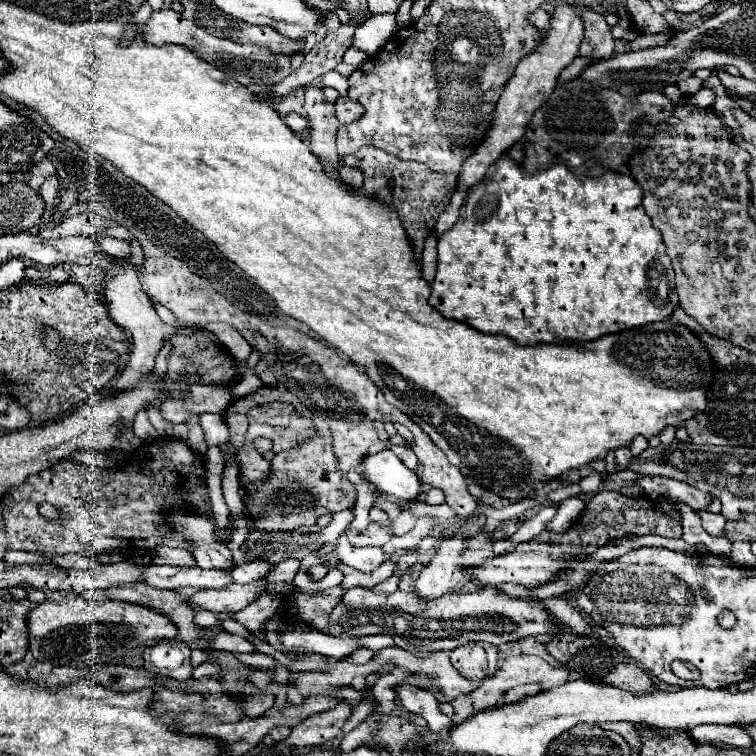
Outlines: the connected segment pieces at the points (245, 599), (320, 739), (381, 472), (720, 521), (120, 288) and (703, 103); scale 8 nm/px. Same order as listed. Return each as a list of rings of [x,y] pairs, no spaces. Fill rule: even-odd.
[[[260,578],[252,584],[228,584],[224,588],[198,590],[186,602],[194,610],[210,610],[218,612],[240,612],[248,604],[252,604],[266,590],[266,578]]]
[[[340,702],[332,710],[312,714],[312,716],[308,716],[308,720],[298,722],[292,728],[288,740],[276,744],[276,750],[290,750],[292,746],[306,748],[306,746],[326,744],[328,740],[334,740],[340,734],[342,726],[350,718],[350,714],[352,714],[352,706],[348,702]]]
[[[392,450],[366,454],[364,474],[376,488],[388,496],[394,496],[396,500],[408,502],[422,494],[418,474],[408,470]]]
[[[698,512],[702,516],[704,522],[704,530],[710,536],[724,536],[724,518],[720,514],[712,514],[712,512]]]
[[[118,260],[116,266],[112,266],[112,270],[108,270],[108,272],[116,272],[116,274],[108,274],[104,278],[104,282],[102,282],[102,288],[104,288],[104,294],[106,294],[104,304],[108,306],[108,316],[118,326],[122,326],[124,330],[128,330],[130,336],[132,336],[132,350],[130,350],[130,356],[128,356],[128,362],[124,364],[124,370],[120,372],[120,376],[112,380],[110,394],[116,394],[120,390],[134,390],[134,388],[138,388],[138,384],[142,382],[142,378],[152,372],[152,368],[154,368],[154,356],[158,354],[164,336],[168,332],[176,332],[176,330],[174,330],[174,326],[168,326],[168,324],[164,324],[158,318],[158,314],[156,314],[156,310],[154,310],[148,294],[140,286],[136,268],[128,266],[128,262],[120,262]]]
[[[698,90],[694,96],[690,96],[690,104],[696,108],[708,108],[712,104],[712,92],[710,90]]]

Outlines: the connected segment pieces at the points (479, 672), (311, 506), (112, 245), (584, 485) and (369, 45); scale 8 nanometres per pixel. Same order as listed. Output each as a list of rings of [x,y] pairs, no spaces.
[[[470,642],[466,646],[460,646],[456,650],[450,652],[450,660],[452,666],[470,680],[482,680],[486,678],[486,670],[488,670],[488,660],[486,660],[486,652],[478,642]]]
[[[290,393],[290,402],[298,415],[310,418],[314,422],[317,428],[316,436],[310,438],[304,446],[276,454],[272,460],[272,468],[264,476],[264,480],[248,484],[246,500],[248,506],[254,506],[246,512],[248,518],[254,522],[250,528],[268,532],[292,532],[300,526],[316,524],[316,520],[326,512],[333,514],[350,509],[356,502],[356,488],[338,466],[338,458],[332,450],[332,436],[326,422],[314,416],[293,393]]]
[[[102,238],[102,248],[108,256],[114,256],[114,258],[130,258],[130,246],[122,240],[114,240],[114,238]]]
[[[592,472],[588,478],[580,480],[580,488],[584,490],[584,494],[598,492],[598,486],[600,486],[600,474],[598,472]]]
[[[388,12],[384,16],[382,14],[372,16],[370,22],[368,24],[364,22],[364,26],[356,32],[356,42],[352,44],[352,48],[374,56],[396,32],[396,22],[398,22],[396,12]]]

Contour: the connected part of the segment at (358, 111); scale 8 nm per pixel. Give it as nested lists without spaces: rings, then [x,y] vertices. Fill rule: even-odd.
[[[340,96],[336,102],[336,116],[340,120],[340,124],[350,124],[354,120],[358,120],[364,114],[364,108],[360,102],[348,98],[348,96]]]

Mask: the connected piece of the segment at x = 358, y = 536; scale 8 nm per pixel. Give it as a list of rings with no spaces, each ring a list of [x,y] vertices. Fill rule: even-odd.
[[[370,522],[364,532],[346,530],[346,536],[352,546],[384,546],[394,536],[394,530],[392,526]]]

